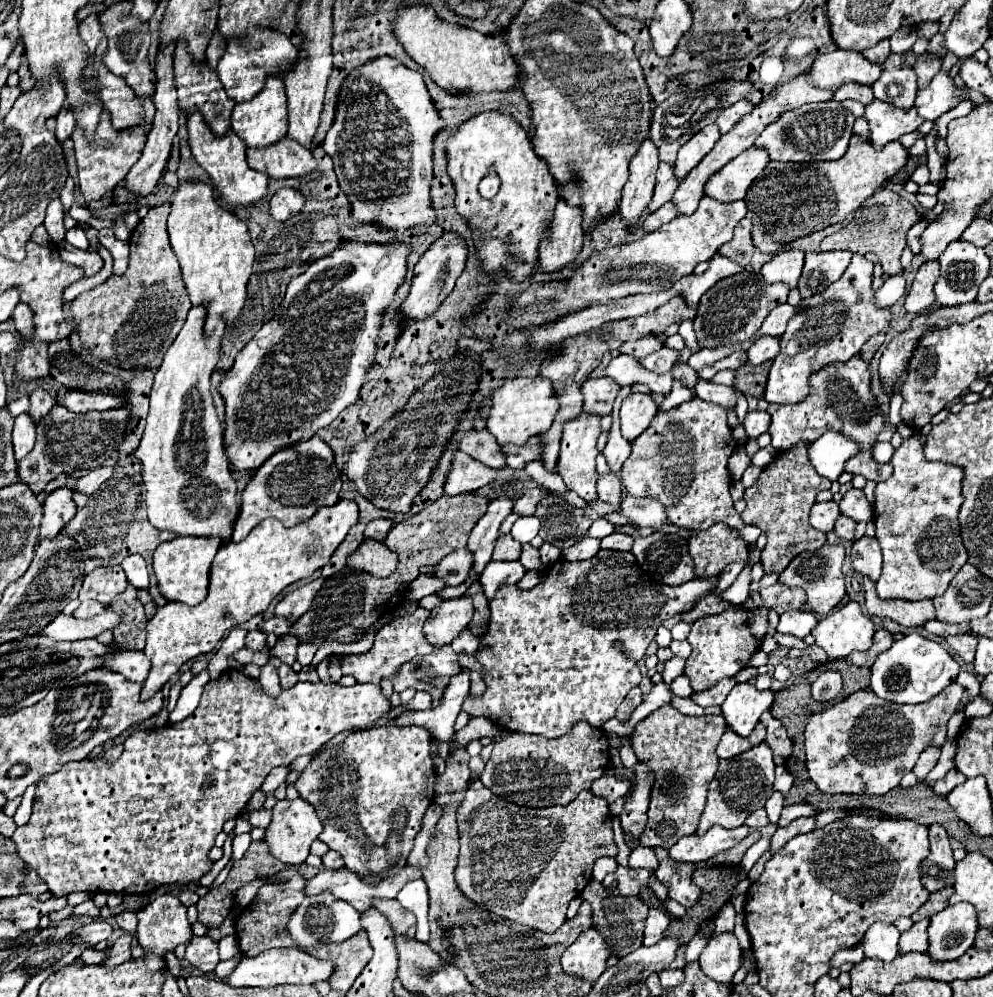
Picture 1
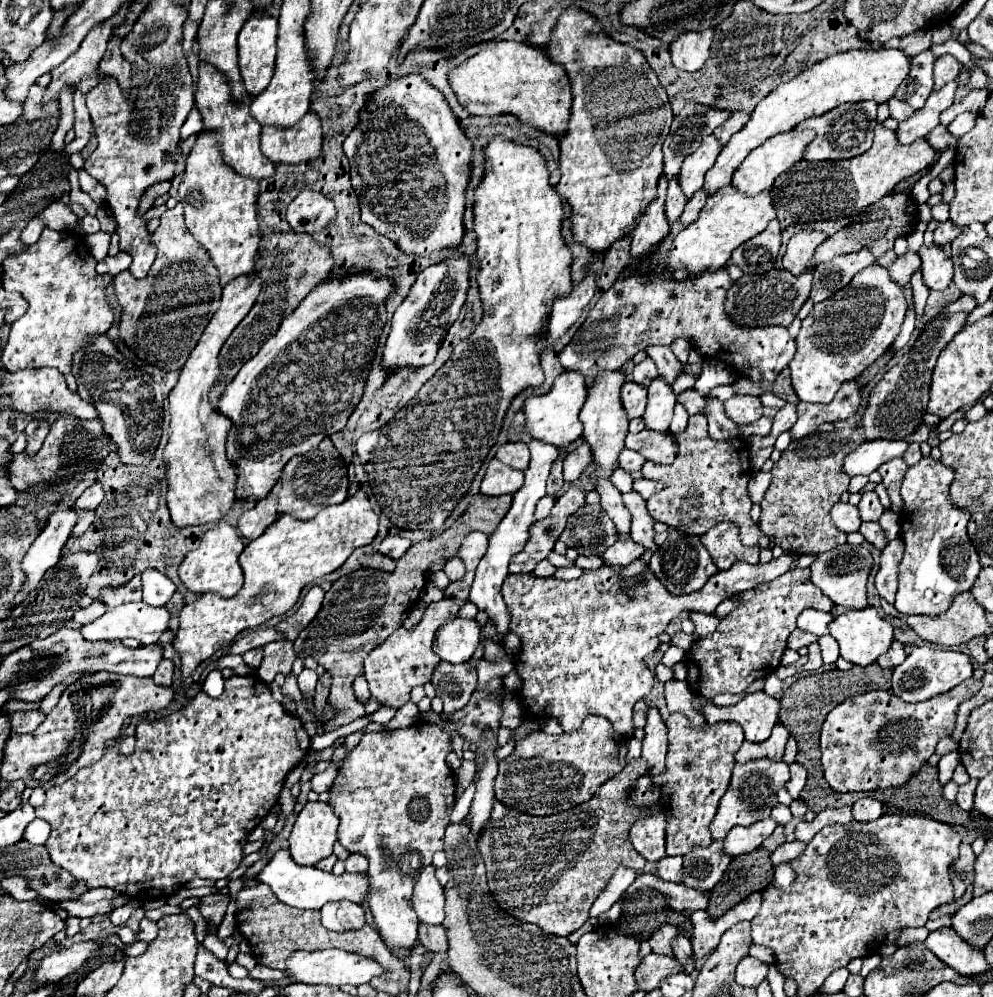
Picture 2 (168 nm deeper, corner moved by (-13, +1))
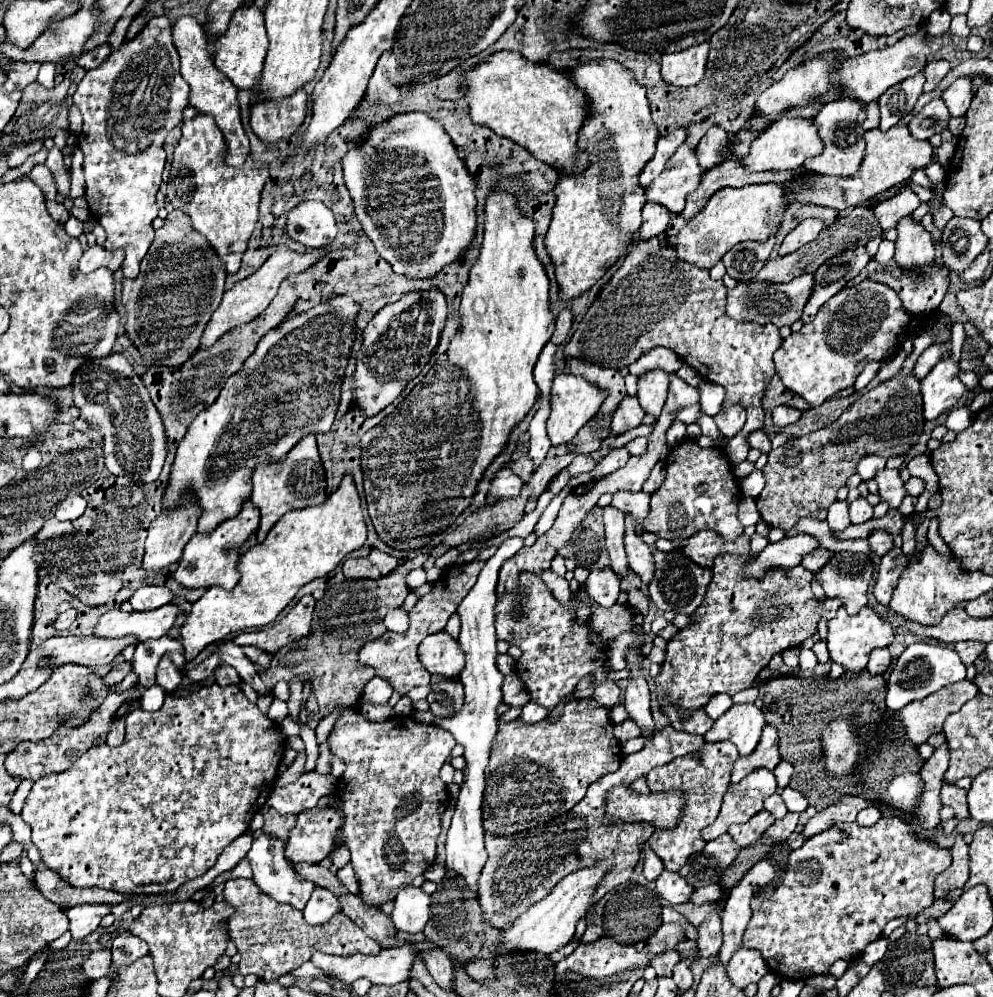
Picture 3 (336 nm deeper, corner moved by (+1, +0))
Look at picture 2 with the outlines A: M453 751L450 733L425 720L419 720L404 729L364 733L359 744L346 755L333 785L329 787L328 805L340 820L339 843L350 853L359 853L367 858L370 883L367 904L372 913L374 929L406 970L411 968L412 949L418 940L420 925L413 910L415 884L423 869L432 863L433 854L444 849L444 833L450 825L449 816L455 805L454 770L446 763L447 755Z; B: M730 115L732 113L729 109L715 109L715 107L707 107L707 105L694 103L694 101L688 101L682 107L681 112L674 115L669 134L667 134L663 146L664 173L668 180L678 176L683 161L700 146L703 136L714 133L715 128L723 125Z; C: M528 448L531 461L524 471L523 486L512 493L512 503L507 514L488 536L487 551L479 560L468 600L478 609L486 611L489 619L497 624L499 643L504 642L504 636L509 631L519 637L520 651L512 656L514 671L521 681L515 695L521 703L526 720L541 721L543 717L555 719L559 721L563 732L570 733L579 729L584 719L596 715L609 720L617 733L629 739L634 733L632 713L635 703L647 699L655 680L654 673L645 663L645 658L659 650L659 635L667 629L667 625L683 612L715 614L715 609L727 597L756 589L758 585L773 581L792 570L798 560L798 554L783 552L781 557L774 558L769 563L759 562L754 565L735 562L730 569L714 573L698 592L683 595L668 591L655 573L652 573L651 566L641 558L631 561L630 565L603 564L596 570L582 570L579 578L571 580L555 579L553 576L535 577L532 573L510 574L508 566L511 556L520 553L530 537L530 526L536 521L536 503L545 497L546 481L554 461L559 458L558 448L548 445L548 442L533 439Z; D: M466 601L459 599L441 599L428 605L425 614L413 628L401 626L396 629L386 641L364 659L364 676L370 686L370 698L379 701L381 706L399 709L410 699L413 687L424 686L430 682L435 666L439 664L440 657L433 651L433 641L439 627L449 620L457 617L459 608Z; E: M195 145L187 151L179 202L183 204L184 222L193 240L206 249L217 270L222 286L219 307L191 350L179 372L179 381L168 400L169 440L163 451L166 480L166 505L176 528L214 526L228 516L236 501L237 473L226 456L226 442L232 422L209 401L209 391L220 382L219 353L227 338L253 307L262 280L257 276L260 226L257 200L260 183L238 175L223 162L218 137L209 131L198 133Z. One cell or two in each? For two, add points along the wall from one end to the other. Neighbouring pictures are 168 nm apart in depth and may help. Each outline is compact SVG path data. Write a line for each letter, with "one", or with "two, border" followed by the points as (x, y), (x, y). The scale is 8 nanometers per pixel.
A: one
B: one
C: two, border (509, 573), (504, 578), (501, 586), (501, 596), (509, 614), (509, 630)
D: one
E: two, border (256, 275), (252, 277), (240, 275), (222, 286)

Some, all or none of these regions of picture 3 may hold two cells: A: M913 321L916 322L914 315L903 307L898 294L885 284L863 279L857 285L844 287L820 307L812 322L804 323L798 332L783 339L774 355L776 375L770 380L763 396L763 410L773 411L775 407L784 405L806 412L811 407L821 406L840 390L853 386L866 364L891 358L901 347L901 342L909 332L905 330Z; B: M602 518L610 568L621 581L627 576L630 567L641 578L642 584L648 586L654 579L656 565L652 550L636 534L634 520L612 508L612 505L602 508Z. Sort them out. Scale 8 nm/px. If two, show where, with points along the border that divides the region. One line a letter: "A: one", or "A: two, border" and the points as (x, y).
A: two, border (777, 374), (786, 388), (791, 389), (811, 406)
B: two, border (625, 515), (623, 543), (627, 562), (630, 566)

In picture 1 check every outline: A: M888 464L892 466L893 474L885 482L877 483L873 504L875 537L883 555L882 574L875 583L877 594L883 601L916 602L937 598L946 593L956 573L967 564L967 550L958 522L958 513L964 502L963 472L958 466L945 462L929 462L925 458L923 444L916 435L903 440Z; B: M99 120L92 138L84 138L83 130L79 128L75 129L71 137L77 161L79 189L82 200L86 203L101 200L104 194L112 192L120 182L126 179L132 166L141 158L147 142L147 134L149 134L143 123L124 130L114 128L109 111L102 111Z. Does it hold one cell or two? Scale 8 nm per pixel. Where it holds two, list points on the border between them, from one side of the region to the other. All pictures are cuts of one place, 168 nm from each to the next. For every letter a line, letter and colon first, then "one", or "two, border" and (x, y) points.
A: one
B: one

